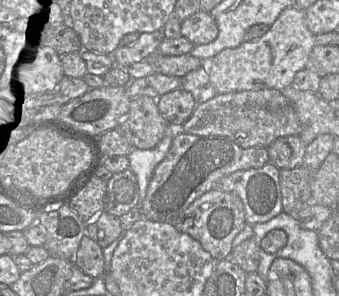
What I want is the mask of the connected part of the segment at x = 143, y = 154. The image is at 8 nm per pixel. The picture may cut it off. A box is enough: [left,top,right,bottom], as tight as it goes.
[127,125,178,205]

